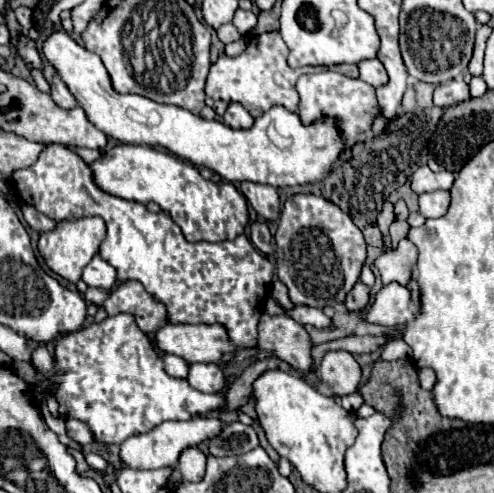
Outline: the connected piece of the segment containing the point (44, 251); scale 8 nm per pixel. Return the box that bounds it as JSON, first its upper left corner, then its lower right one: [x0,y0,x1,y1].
[38,216,106,282]

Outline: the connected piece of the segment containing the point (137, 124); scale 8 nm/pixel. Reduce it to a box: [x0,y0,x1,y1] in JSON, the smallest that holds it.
[44,30,344,188]

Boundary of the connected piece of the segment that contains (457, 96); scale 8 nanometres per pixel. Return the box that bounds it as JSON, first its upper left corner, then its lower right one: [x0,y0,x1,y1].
[434,78,470,108]

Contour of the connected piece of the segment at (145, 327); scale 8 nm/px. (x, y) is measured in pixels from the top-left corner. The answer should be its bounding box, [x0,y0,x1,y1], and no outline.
[102,282,166,334]

